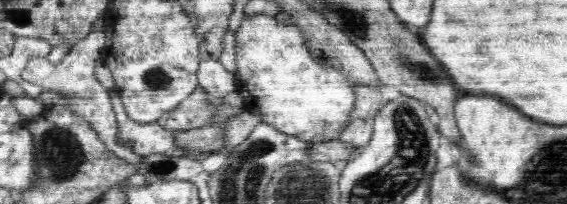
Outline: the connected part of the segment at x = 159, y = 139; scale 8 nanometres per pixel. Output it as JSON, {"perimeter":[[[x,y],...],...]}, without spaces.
{"perimeter":[[[115,89],[110,90],[112,108],[116,115],[116,139],[119,144],[128,144],[132,152],[147,156],[152,153],[168,154],[176,148],[174,132],[161,127],[157,122],[136,123],[124,111],[122,101]]]}

